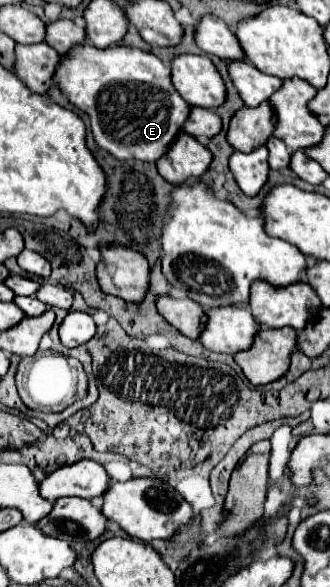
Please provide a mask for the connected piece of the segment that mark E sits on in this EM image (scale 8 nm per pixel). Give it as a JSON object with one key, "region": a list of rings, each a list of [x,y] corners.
{"region":[[[74,44],[68,54],[64,54],[54,72],[54,84],[60,88],[62,94],[82,112],[90,116],[92,134],[100,148],[108,150],[120,160],[144,160],[154,162],[174,142],[174,138],[182,132],[182,124],[188,118],[190,104],[180,98],[170,82],[170,68],[162,60],[158,60],[150,52],[142,52],[140,48],[130,46],[108,46],[108,48],[94,48],[90,44]]]}

